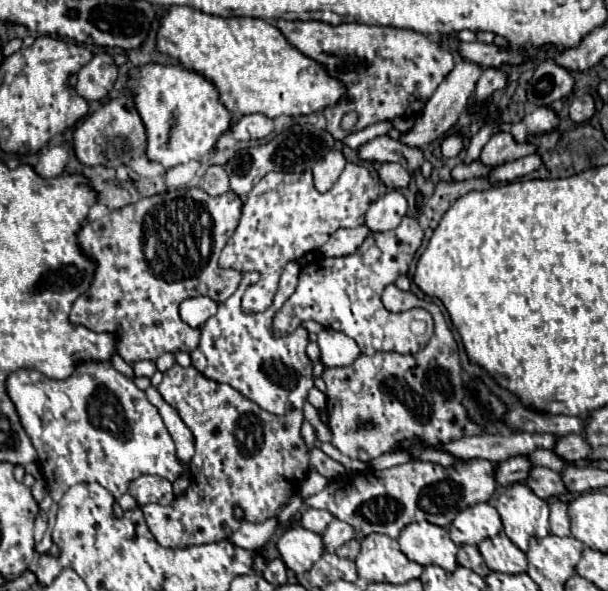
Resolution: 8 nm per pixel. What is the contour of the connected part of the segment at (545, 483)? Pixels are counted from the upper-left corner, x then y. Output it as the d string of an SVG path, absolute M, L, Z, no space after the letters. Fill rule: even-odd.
M534 466L526 484L532 488L532 492L540 498L552 498L552 496L566 496L566 486L562 484L562 476L550 468Z

